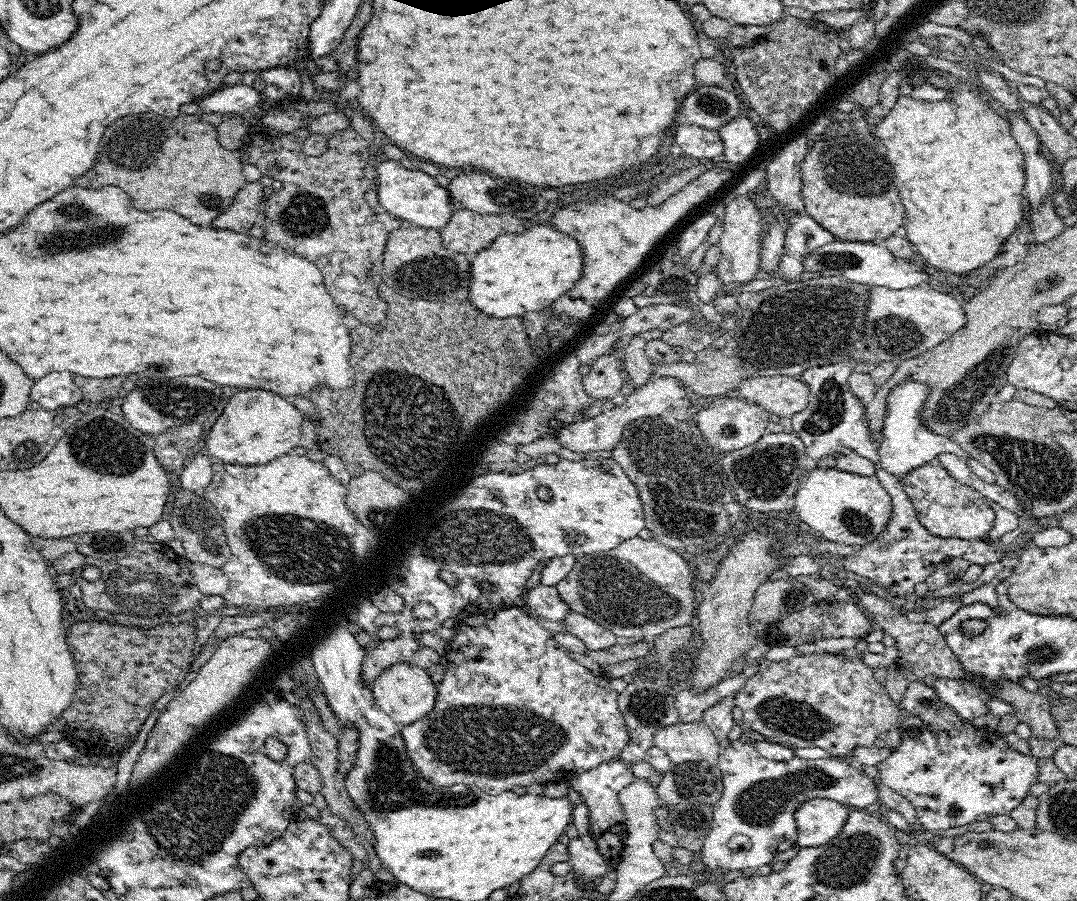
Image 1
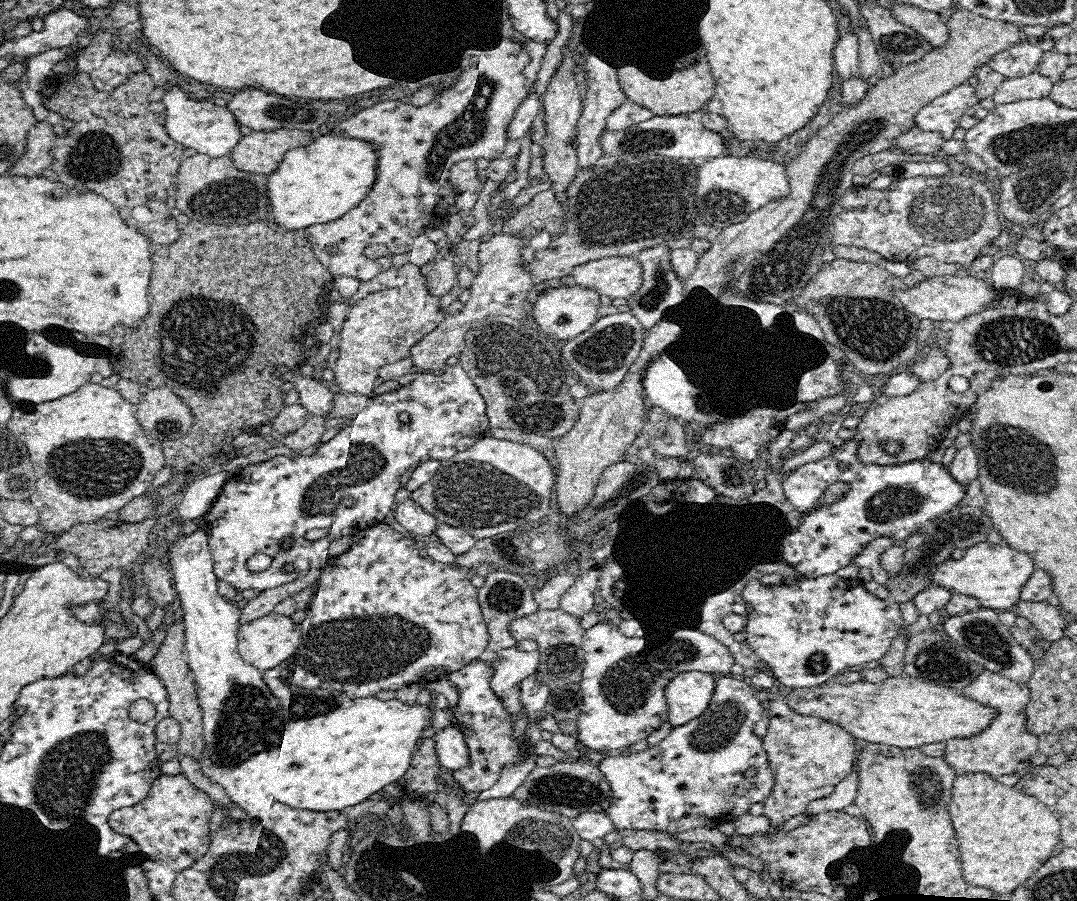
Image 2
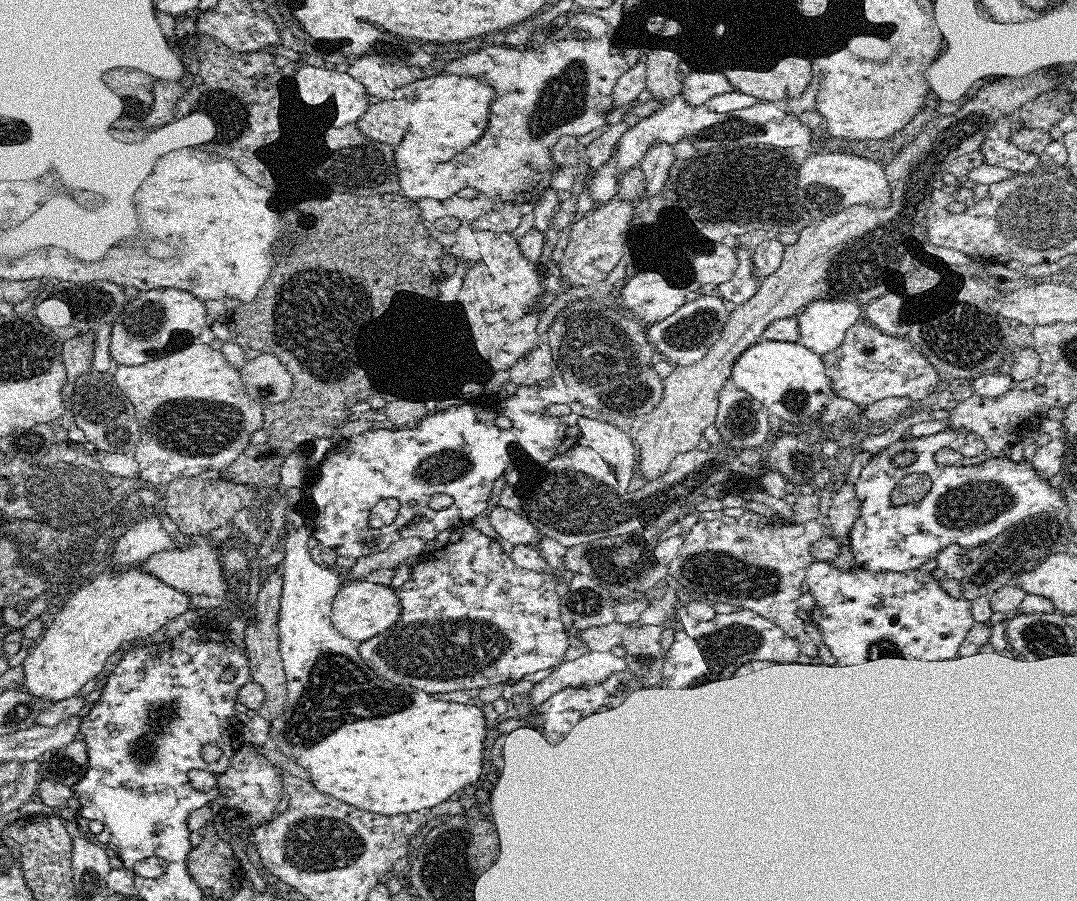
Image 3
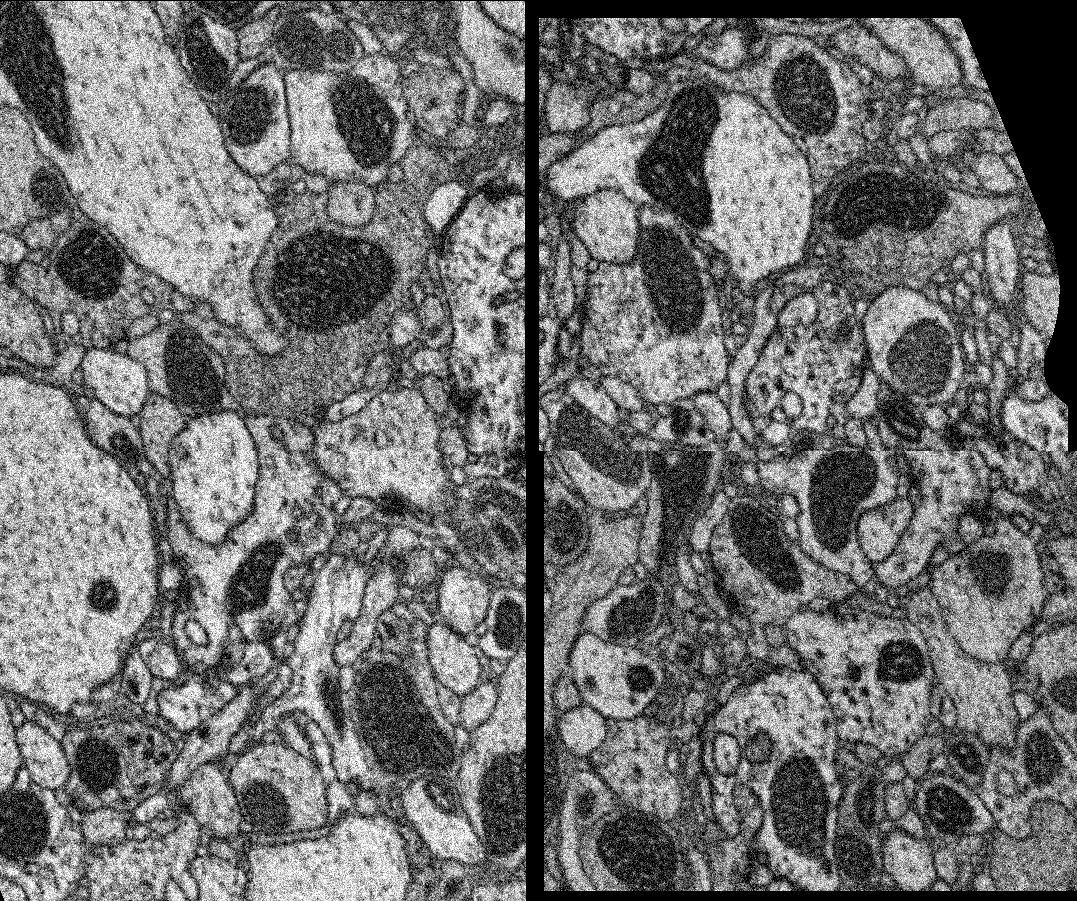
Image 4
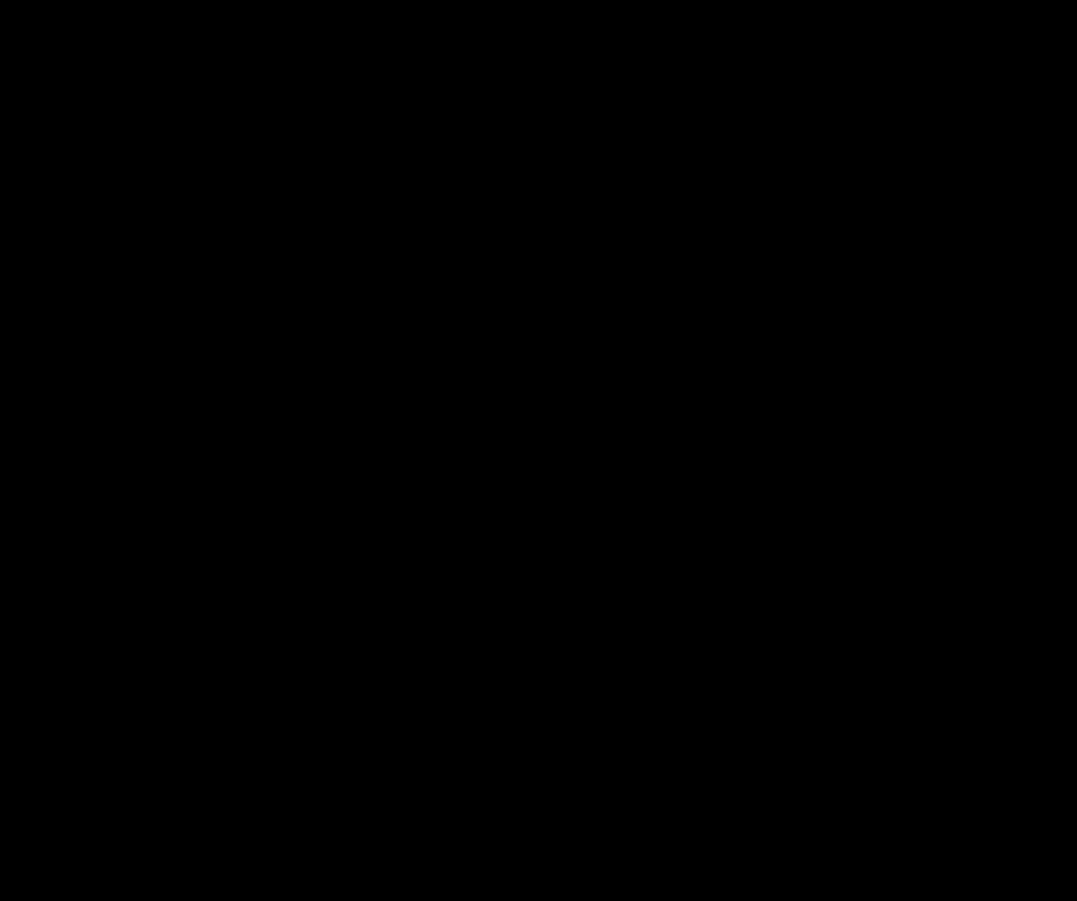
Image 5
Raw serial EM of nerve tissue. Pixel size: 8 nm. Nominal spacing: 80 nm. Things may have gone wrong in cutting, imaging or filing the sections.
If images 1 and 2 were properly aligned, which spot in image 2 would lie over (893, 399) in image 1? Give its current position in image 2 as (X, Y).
(718, 268)

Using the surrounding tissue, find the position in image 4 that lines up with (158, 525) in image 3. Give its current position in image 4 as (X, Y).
(441, 48)

